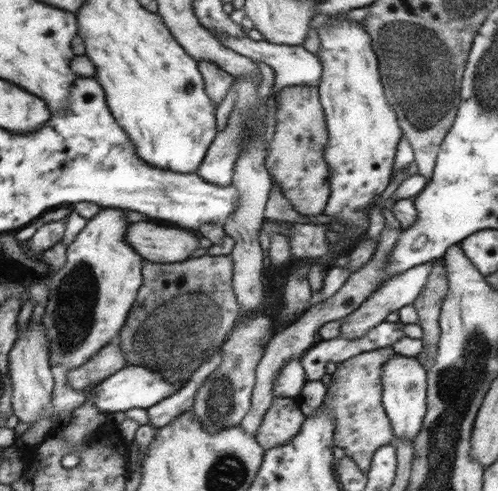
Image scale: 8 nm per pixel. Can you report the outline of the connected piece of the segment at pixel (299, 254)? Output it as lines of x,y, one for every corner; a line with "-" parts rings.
289,223
289,229
281,232
289,238
291,254
296,258
318,258
327,254
329,245
327,241
328,231
312,223

